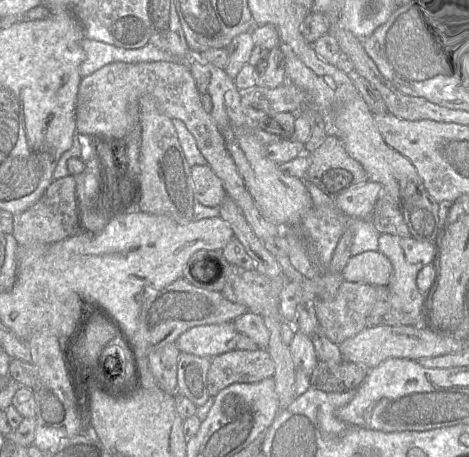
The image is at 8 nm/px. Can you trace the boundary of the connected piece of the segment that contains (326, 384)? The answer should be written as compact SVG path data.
M343 360L341 363L319 361L310 376L311 386L324 392L355 390L366 378L369 369Z

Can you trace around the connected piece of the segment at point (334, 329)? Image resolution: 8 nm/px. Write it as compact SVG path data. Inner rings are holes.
M343 280L333 297L318 300L315 308L316 317L325 336L339 345L366 328L367 315L379 300L378 288L380 286L387 288L389 294L391 294L388 286L346 282Z

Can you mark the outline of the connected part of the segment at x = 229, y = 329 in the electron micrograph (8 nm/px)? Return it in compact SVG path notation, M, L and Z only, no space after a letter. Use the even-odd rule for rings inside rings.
M234 322L195 326L175 343L180 352L213 358L236 349L238 334Z

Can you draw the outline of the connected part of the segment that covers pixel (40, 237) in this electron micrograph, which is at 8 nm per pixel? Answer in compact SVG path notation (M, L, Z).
M68 175L53 180L42 197L26 211L13 215L13 233L21 247L53 244L82 231L79 207L76 199L76 180Z

